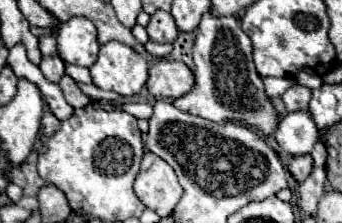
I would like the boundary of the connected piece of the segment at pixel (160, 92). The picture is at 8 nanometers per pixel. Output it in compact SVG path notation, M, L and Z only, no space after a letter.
M157 59L149 69L147 89L157 99L177 99L195 87L191 69L181 61Z

